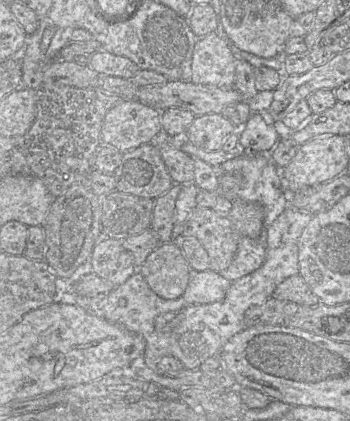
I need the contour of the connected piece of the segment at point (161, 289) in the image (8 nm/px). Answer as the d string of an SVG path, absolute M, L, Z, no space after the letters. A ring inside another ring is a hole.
M175 241L160 244L149 254L139 271L158 296L177 299L188 286L191 267L179 241Z

